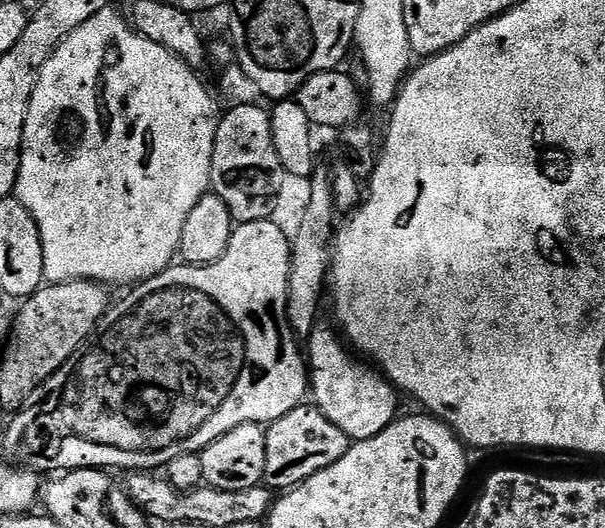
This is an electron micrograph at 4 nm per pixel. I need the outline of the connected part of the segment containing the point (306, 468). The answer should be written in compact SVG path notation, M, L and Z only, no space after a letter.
M302 405L291 409L291 413L279 417L274 423L265 427L267 461L265 462L264 486L270 489L297 487L303 481L307 481L307 477L315 477L315 473L335 465L335 461L339 461L339 457L343 457L343 453L347 453L350 446L351 440L345 436L343 429L339 429L339 425L331 422L315 405Z

